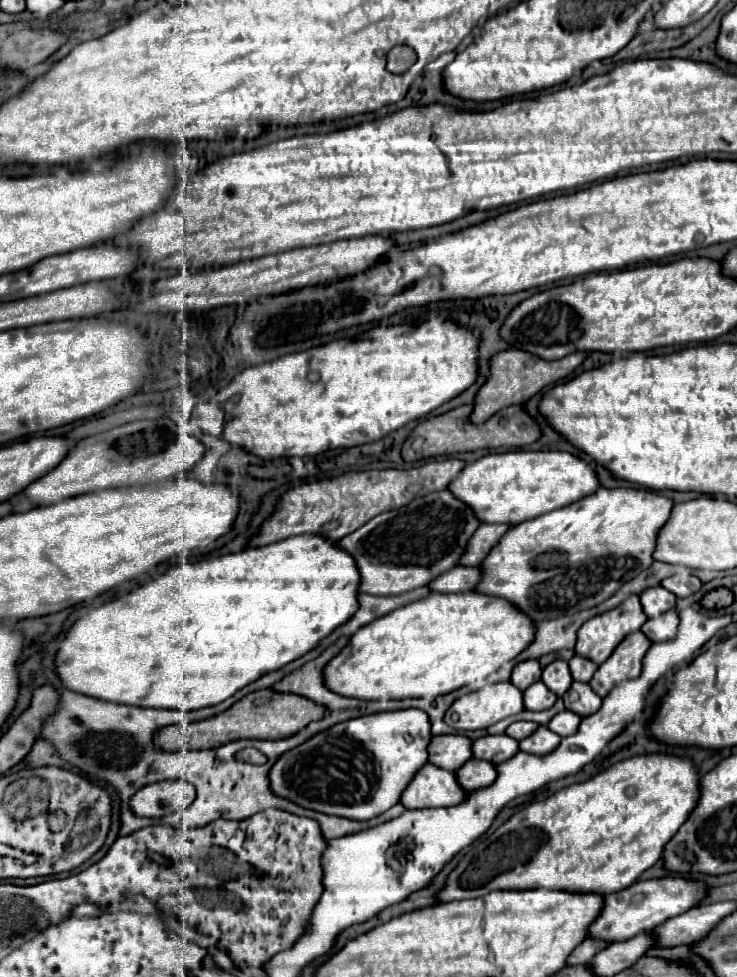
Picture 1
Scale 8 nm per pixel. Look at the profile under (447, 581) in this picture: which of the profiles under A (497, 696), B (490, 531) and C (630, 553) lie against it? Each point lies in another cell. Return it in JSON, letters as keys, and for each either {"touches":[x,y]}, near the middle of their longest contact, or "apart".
{"A":"apart","B":{"touches":[468,566]},"C":{"touches":[479,578]}}

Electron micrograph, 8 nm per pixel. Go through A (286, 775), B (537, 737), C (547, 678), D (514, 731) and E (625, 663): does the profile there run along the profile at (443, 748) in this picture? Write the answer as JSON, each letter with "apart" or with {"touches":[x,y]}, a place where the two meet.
{"A":{"touches":[427,747]},"B":"apart","C":"apart","D":"apart","E":"apart"}

